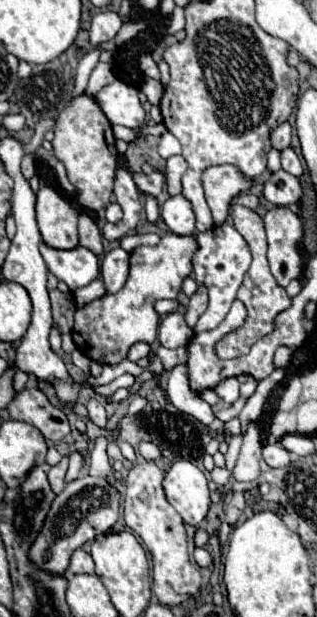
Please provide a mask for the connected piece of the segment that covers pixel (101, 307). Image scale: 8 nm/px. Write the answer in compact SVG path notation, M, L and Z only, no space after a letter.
M167 233L155 247L137 247L131 253L131 271L125 287L119 293L103 295L75 313L73 341L83 355L97 363L115 365L127 357L131 345L143 341L153 343L157 339L159 313L155 311L155 301L175 299L181 291L181 283L191 273L191 257L197 251L197 241L193 235Z

